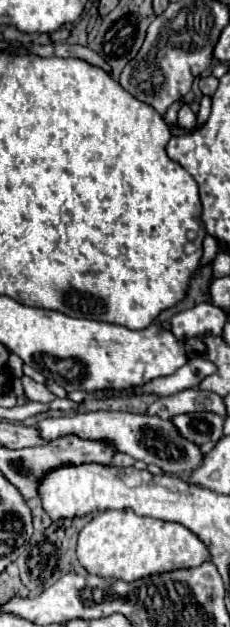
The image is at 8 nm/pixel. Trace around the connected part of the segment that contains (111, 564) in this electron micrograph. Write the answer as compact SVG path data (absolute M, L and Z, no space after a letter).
M129 509L103 511L95 515L77 537L77 559L93 575L107 579L135 581L141 577L173 571L179 567L197 567L211 559L197 535L181 523L139 517Z

